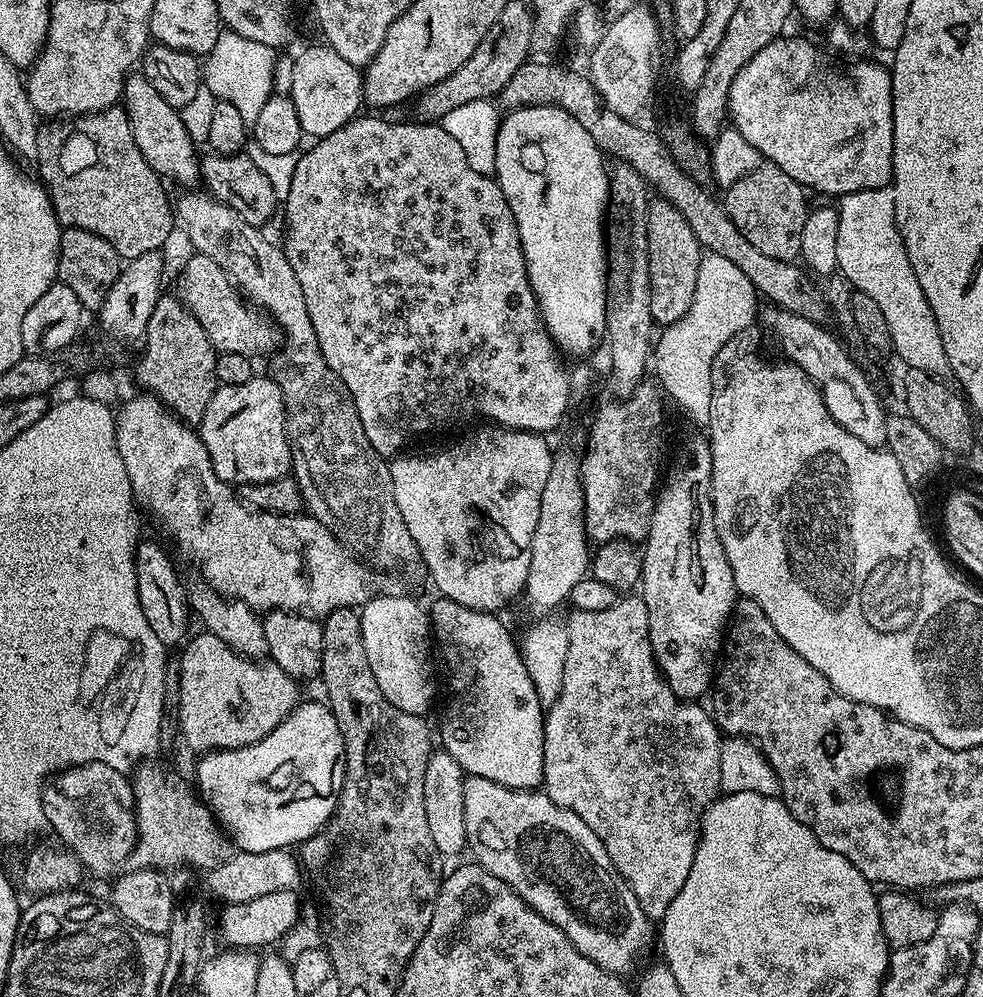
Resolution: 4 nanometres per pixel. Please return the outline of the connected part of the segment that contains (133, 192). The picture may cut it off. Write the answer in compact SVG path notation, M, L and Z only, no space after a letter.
M113 106L101 112L52 118L41 123L34 163L40 167L39 179L47 188L54 214L64 228L90 230L106 238L106 242L110 242L110 246L114 246L116 253L125 261L138 258L138 254L159 252L165 247L163 244L174 225L174 204L164 193L161 177L149 166L146 158L142 158L142 150L138 150L138 142L134 142L128 114L123 107Z

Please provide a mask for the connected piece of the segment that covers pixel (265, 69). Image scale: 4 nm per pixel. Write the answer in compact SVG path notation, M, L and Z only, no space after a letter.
M221 31L214 50L210 50L202 64L202 80L216 100L226 100L237 107L242 122L251 126L258 122L262 106L274 95L277 53L270 47L251 41L237 32Z

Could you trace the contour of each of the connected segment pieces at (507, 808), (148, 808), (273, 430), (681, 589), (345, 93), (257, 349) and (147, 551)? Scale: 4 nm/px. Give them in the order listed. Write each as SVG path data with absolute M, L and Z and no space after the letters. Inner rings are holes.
M468 776L465 781L462 795L464 797L464 817L466 818L466 838L468 839L467 851L476 855L473 856L475 863L490 870L490 874L494 874L494 878L502 878L502 882L509 884L518 894L518 898L522 898L522 902L526 902L526 906L530 906L535 912L542 914L542 918L546 918L546 922L554 922L554 926L558 926L558 930L562 930L562 934L566 934L566 938L570 938L570 942L574 942L574 946L578 946L578 950L582 950L582 954L586 954L586 958L590 958L590 962L602 966L607 972L625 974L624 972L630 971L635 966L640 951L651 940L653 943L654 924L648 919L642 906L638 906L638 898L634 898L634 890L630 890L628 883L622 879L616 867L610 862L610 854L606 854L598 834L594 834L594 830L590 830L590 826L586 826L586 822L582 822L582 818L578 818L578 814L574 814L574 810L566 810L562 806L558 806L543 790L507 788L481 776Z
M145 758L135 765L130 776L132 796L136 800L136 845L130 857L131 867L169 870L185 864L188 868L201 870L216 868L232 857L234 845L224 829L217 824L207 804L194 791L193 785L180 778L165 761L164 764L160 758Z
M253 375L252 380L242 382L242 386L220 384L198 425L214 474L233 486L281 480L289 475L292 467L282 390L278 390L275 380L264 376Z
M703 435L696 436L693 440L688 440L681 446L680 453L677 454L676 461L672 464L672 473L669 476L667 473L666 479L663 481L662 487L659 489L656 497L656 505L652 511L650 526L648 527L647 537L642 544L642 551L644 554L644 565L642 566L638 592L646 602L646 614L650 622L650 646L656 659L656 665L660 667L661 676L664 677L666 683L670 686L670 690L679 700L695 701L697 698L700 698L703 692L705 695L713 683L714 673L718 667L718 657L722 652L724 634L730 623L730 617L738 599L734 574L730 570L730 562L726 562L726 550L718 538L718 530L714 522L714 506L712 505L712 451L707 439Z
M327 42L312 44L301 50L292 60L292 87L290 95L294 102L294 110L298 110L300 131L305 137L319 138L334 134L334 130L342 130L350 121L356 119L364 104L364 77L361 69L354 67L338 50L334 50Z
M192 254L192 257L184 264L184 277L180 280L178 295L194 314L194 318L198 318L202 330L206 330L217 353L246 354L259 358L264 355L267 357L277 351L282 340L280 329L271 319L257 314L249 307L240 289L224 273L222 266L218 266L218 262L214 262L214 258Z
M148 538L141 539L140 545L136 547L136 589L142 614L146 614L146 622L150 622L150 630L158 634L165 646L179 645L189 635L190 609L186 584L180 581L176 564L168 557L167 550Z

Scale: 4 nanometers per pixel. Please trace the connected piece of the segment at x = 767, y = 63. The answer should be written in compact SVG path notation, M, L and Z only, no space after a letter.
M789 34L781 35L779 38L772 40L766 46L762 46L762 50L758 50L758 54L754 54L754 58L750 58L742 70L738 70L738 74L734 74L734 84L730 86L730 94L728 95L728 116L730 117L731 127L738 130L738 134L742 134L742 138L746 138L746 142L750 142L750 146L754 146L754 150L758 150L761 157L767 163L778 166L782 170L786 170L786 174L790 174L790 178L794 178L794 182L804 185L805 189L811 190L812 188L816 192L825 192L828 196L833 198L839 198L841 196L847 196L850 192L857 192L858 190L870 190L871 188L886 188L892 183L892 155L894 154L894 102L892 101L892 73L887 67L884 68L880 64L871 64L868 60L860 60L857 64L852 64L848 69L839 68L830 57L829 53L825 51L823 47L819 48L816 44L811 44L808 40L803 40L800 36L788 36Z

